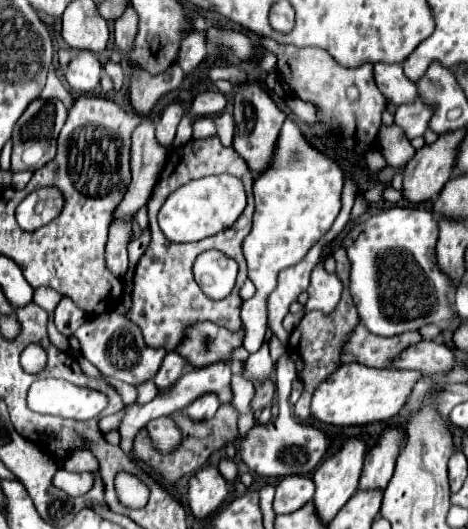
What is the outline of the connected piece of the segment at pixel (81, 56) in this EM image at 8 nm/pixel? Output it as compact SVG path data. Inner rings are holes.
M84 51L74 53L66 71L66 81L74 91L94 93L100 87L100 77L102 77L102 63L94 53Z

